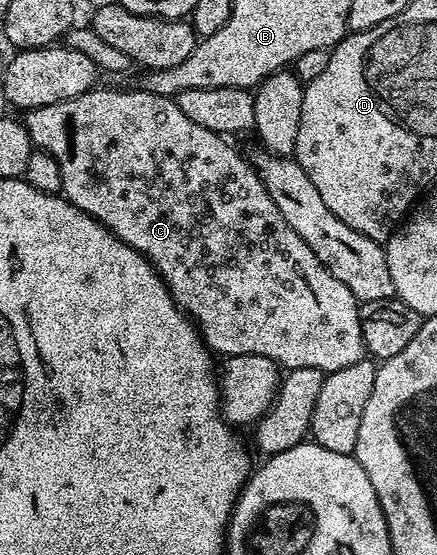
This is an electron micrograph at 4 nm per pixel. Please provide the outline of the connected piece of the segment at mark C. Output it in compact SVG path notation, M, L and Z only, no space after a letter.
M92 89L84 95L73 97L69 101L61 101L53 105L37 107L26 112L25 122L32 144L38 150L47 151L61 165L62 194L77 209L89 213L91 217L104 223L125 245L137 249L163 279L163 284L175 299L175 304L181 308L195 324L200 337L212 352L220 356L229 355L260 355L269 357L283 369L318 369L330 373L337 369L345 369L345 365L353 365L365 357L363 337L361 335L361 317L359 316L360 300L349 293L346 285L341 285L333 273L329 273L317 261L313 249L289 229L281 209L269 195L255 170L254 162L246 159L235 147L230 147L228 140L209 129L201 129L194 121L189 121L185 113L181 113L174 98L166 95L154 95L148 91L130 89L131 91L99 91Z

